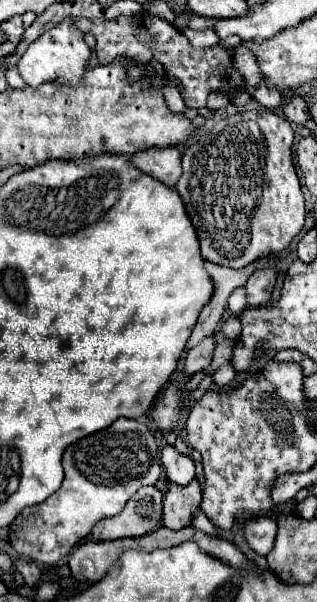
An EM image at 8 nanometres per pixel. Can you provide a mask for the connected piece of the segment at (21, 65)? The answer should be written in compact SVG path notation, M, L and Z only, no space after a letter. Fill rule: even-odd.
M65 19L59 25L55 25L53 29L45 31L39 39L35 39L27 47L27 51L23 53L23 57L17 63L17 69L29 87L39 87L41 83L55 81L55 79L61 79L65 83L77 83L83 77L83 71L87 69L89 57L91 57L91 49L83 41L81 31L77 31L73 27L71 19Z

